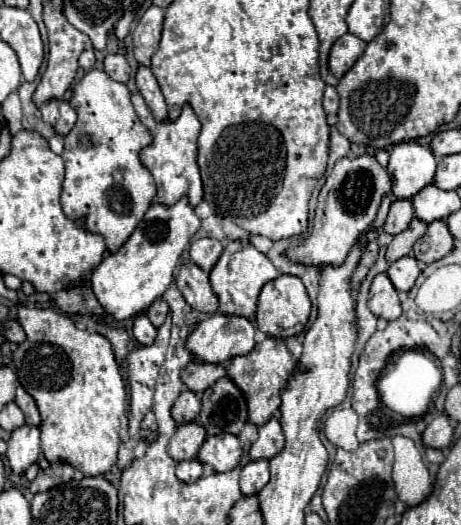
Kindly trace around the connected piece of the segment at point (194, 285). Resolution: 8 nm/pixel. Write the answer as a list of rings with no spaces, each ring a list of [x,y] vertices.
[[[185,263],[179,267],[175,275],[177,287],[183,293],[185,301],[191,305],[191,309],[201,313],[217,313],[219,311],[219,297],[213,293],[209,275],[197,267],[195,263]]]

